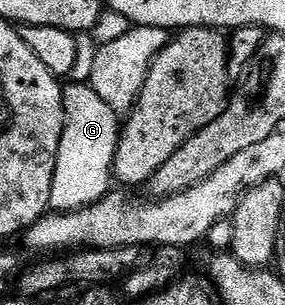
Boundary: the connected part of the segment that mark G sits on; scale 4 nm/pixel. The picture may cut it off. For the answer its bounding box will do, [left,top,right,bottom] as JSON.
[49,83,123,212]

